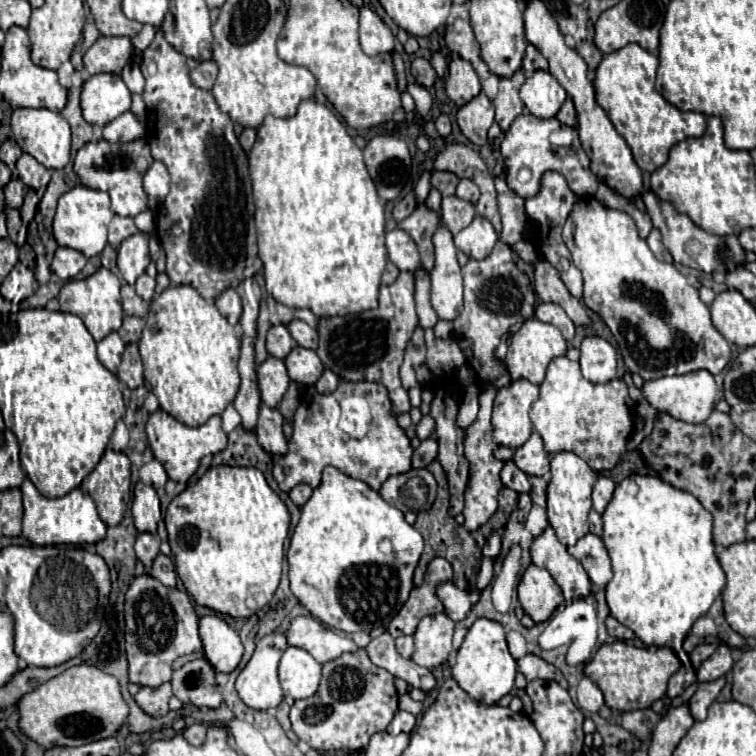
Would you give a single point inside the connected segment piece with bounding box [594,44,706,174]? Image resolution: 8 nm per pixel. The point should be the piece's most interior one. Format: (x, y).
(624, 83)

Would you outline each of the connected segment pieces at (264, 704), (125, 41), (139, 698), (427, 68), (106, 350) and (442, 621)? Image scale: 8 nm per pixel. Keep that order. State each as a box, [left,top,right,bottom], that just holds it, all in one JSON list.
[[236,632,288,710],[84,36,132,76],[134,682,172,716],[410,58,436,88],[98,332,124,372],[412,614,454,668]]

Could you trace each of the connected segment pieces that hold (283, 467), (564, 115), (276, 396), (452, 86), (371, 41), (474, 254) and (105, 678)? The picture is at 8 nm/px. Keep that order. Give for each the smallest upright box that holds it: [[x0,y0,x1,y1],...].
[[274,380,414,492],[556,98,578,128],[258,356,290,408],[446,56,480,108],[360,6,394,56],[454,216,498,260],[20,664,128,748]]

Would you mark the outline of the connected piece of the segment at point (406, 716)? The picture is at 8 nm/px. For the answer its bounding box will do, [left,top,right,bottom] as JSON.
[388,710,416,734]

